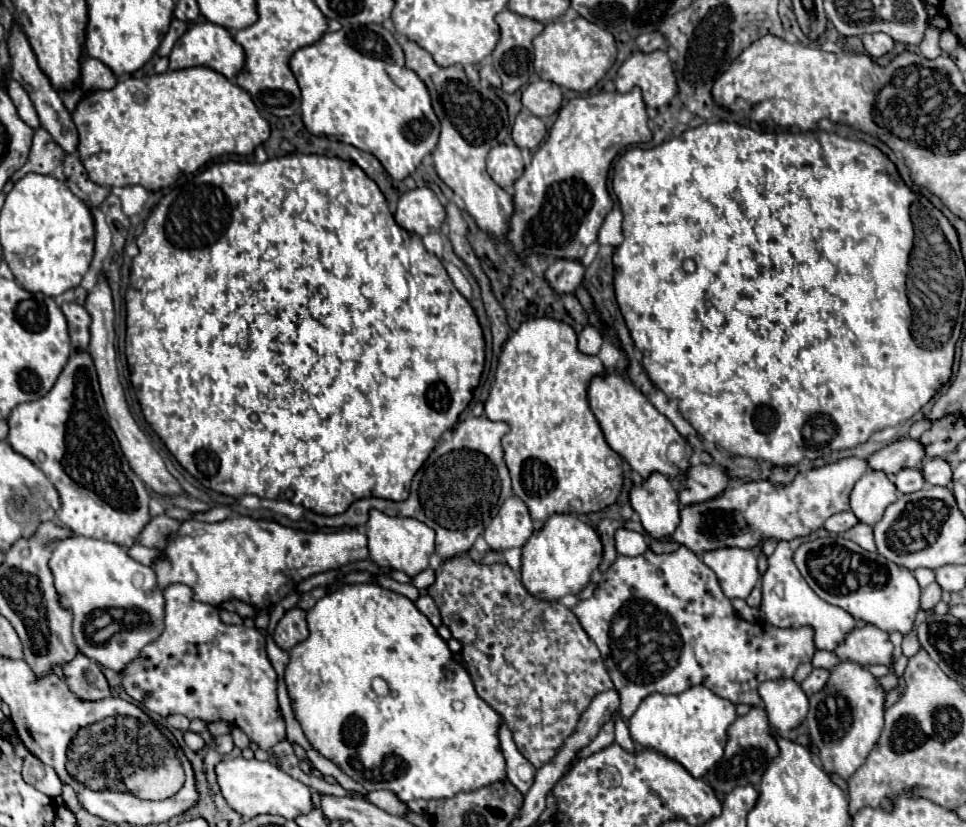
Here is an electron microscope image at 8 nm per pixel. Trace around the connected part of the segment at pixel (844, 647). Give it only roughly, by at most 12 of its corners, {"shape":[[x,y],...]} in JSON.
{"shape":[[853,629],[835,653],[863,665],[893,665],[889,633]]}

